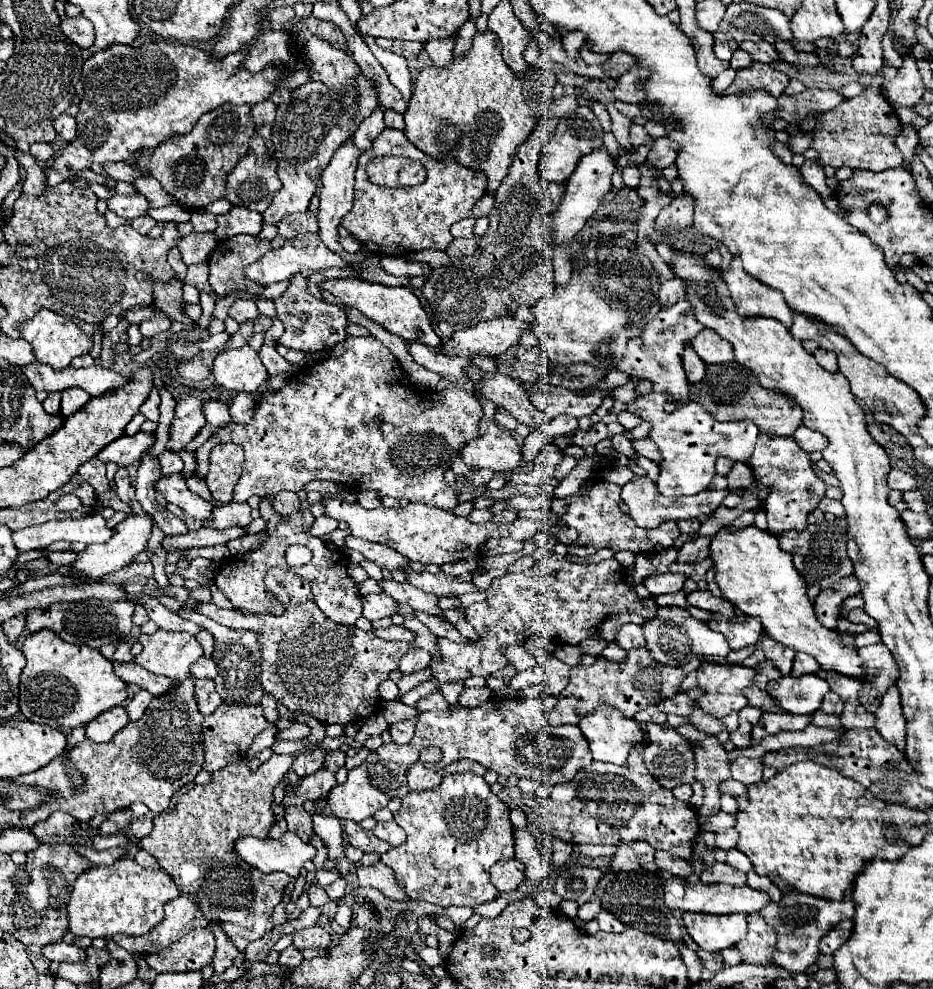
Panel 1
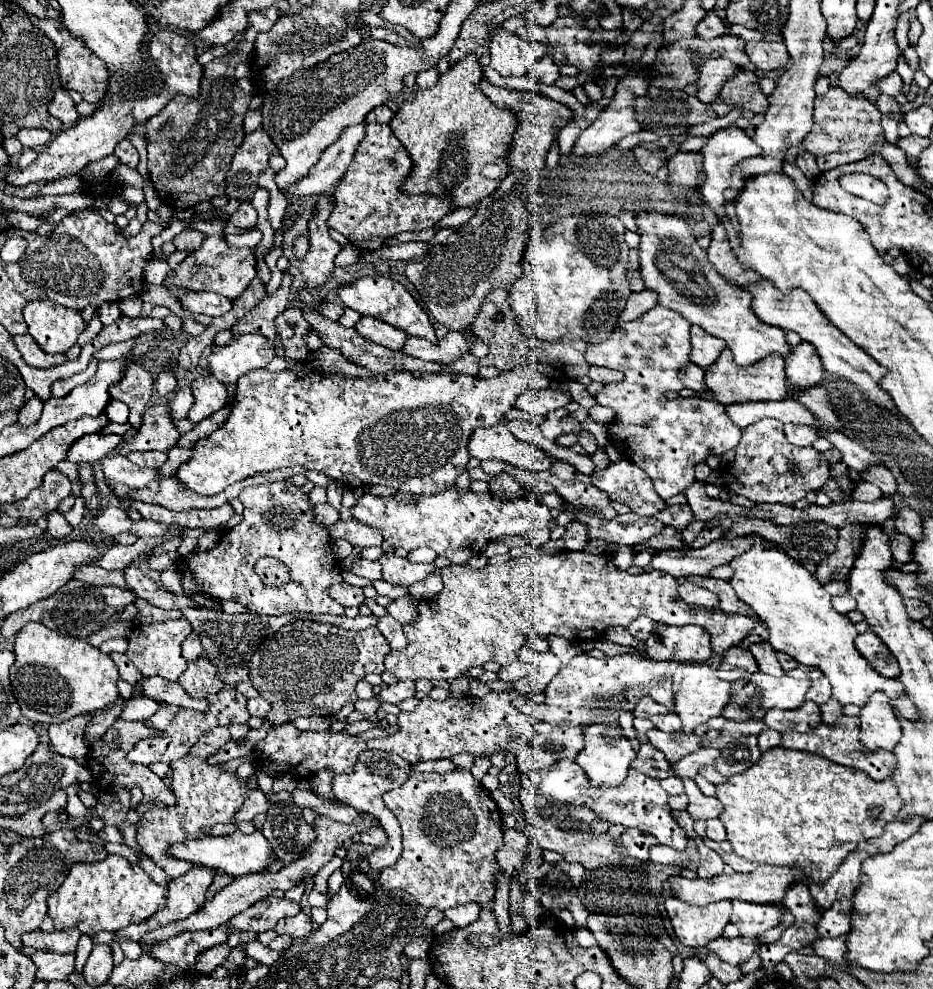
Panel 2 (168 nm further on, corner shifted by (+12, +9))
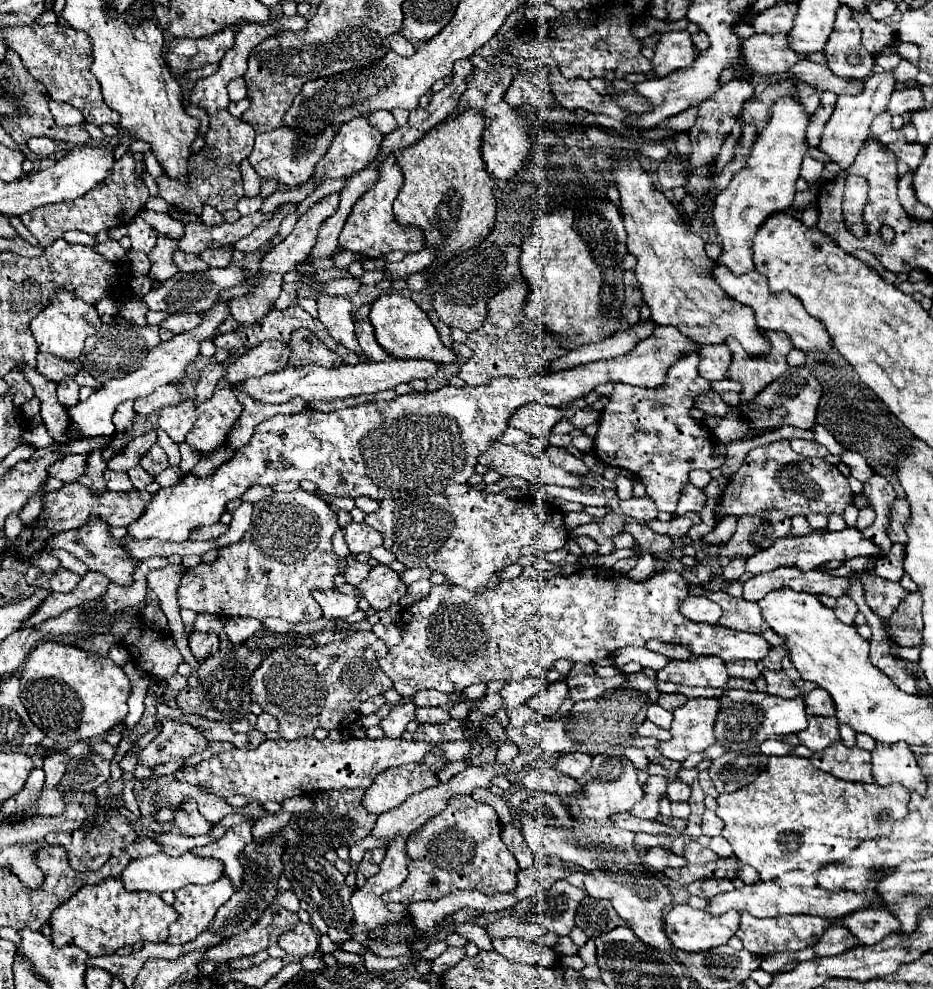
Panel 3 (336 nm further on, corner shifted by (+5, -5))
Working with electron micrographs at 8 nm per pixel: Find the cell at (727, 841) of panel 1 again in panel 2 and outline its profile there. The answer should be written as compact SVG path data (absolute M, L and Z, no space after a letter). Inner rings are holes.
M709 819L707 821L707 837L713 841L723 841L725 839L725 827L719 819Z

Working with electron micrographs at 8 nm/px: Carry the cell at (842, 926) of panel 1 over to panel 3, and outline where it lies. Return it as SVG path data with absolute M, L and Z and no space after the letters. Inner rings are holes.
M876 907L856 911L856 915L848 915L844 923L850 929L850 933L856 935L864 945L876 945L886 935L900 933L900 921L892 917L890 911Z

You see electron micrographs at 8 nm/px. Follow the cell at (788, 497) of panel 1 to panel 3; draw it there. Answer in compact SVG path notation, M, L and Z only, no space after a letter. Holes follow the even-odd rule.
M782 439L764 447L756 447L746 455L742 467L728 481L716 505L714 519L720 523L726 515L740 517L744 513L756 513L762 509L778 509L788 517L808 513L842 515L852 503L852 497L854 493L848 485L848 479L834 465L828 465L824 459L802 457L792 451L786 439Z

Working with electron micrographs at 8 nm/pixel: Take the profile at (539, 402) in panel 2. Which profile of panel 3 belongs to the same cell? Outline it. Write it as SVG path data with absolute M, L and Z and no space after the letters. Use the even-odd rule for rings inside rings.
M528 403L524 407L520 407L520 411L516 411L516 415L512 415L512 419L508 421L510 427L520 429L528 435L534 437L548 437L552 427L562 419L562 411L550 405L542 405L542 403Z

